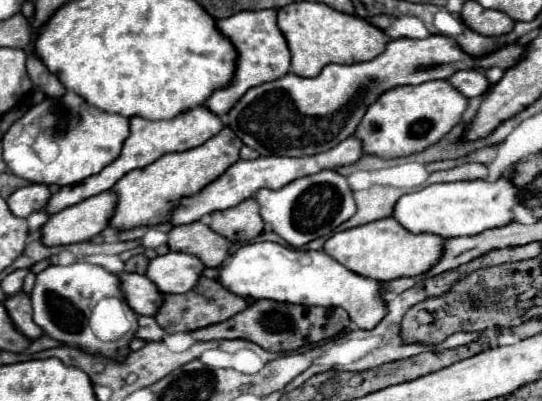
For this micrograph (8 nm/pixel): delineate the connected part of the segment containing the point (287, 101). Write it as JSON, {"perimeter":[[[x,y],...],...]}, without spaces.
{"perimeter":[[[429,36],[423,40],[397,38],[391,40],[383,54],[373,60],[357,64],[329,64],[315,78],[301,78],[297,74],[285,74],[279,80],[265,82],[251,88],[227,114],[225,122],[243,140],[243,144],[255,148],[261,156],[313,156],[331,150],[345,138],[349,138],[365,108],[377,100],[383,92],[405,86],[421,84],[427,80],[449,78],[457,70],[471,68],[511,68],[525,52],[525,46],[507,44],[487,58],[473,58],[465,54],[457,42],[449,36]]]}

